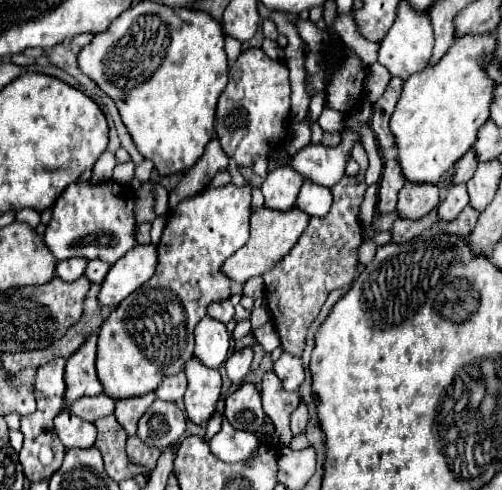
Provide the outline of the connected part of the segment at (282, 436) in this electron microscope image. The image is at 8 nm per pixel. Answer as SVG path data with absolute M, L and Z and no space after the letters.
M267 371L263 377L263 409L267 417L275 423L275 441L281 447L287 447L291 441L291 427L289 417L291 411L299 407L299 393L297 391L285 391L273 371Z

